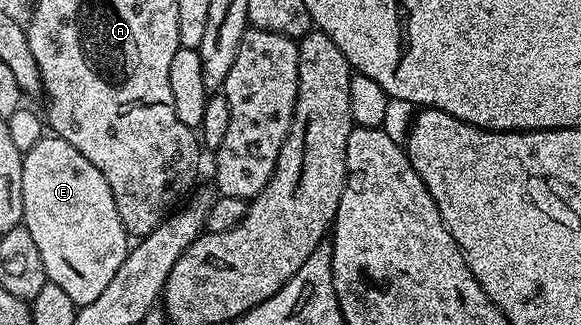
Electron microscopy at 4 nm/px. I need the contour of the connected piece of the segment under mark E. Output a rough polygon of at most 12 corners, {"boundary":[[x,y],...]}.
{"boundary":[[65,139],[23,156],[47,280],[93,303],[127,257],[105,175]]}

